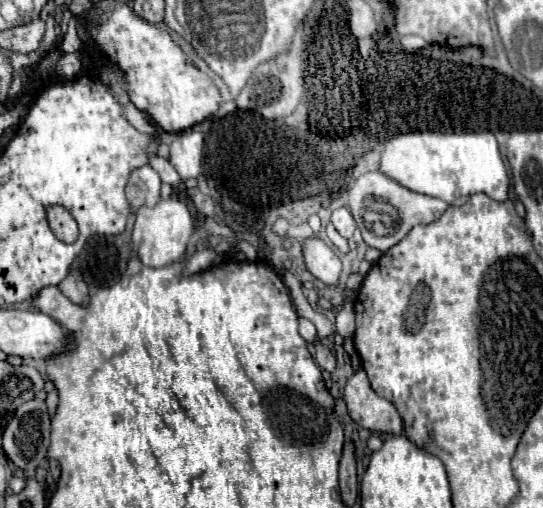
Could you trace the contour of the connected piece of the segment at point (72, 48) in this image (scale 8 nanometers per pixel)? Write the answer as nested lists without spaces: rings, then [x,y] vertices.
[[[72,16],[70,18],[70,24],[68,24],[68,32],[66,32],[66,36],[63,36],[61,43],[61,53],[63,55],[67,53],[73,53],[81,50],[82,48],[82,40],[80,36],[78,36],[78,22],[76,22],[76,18]]]

